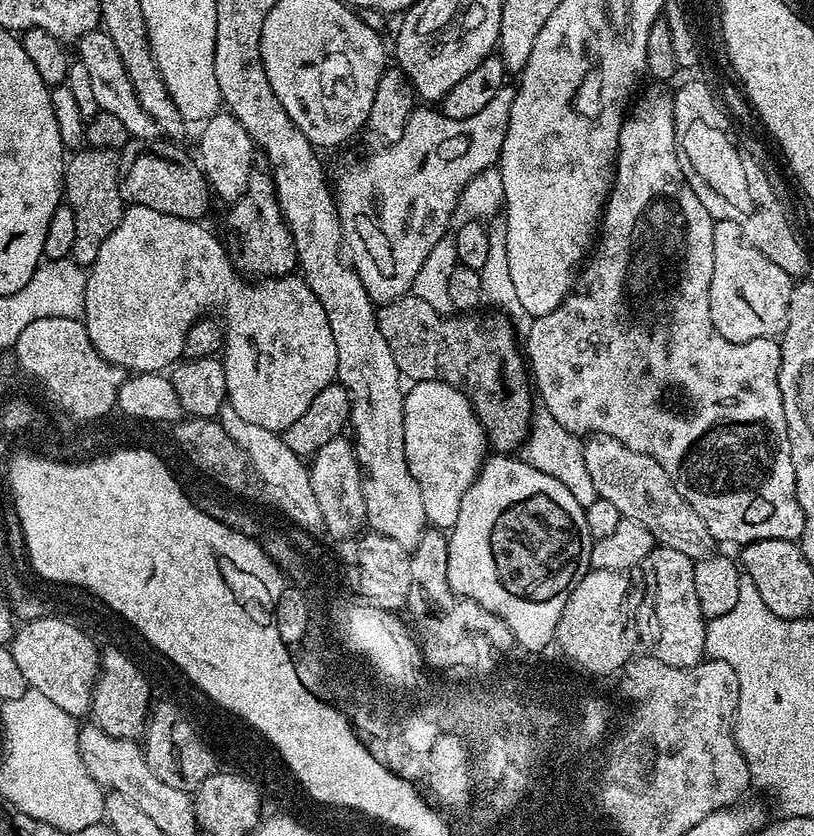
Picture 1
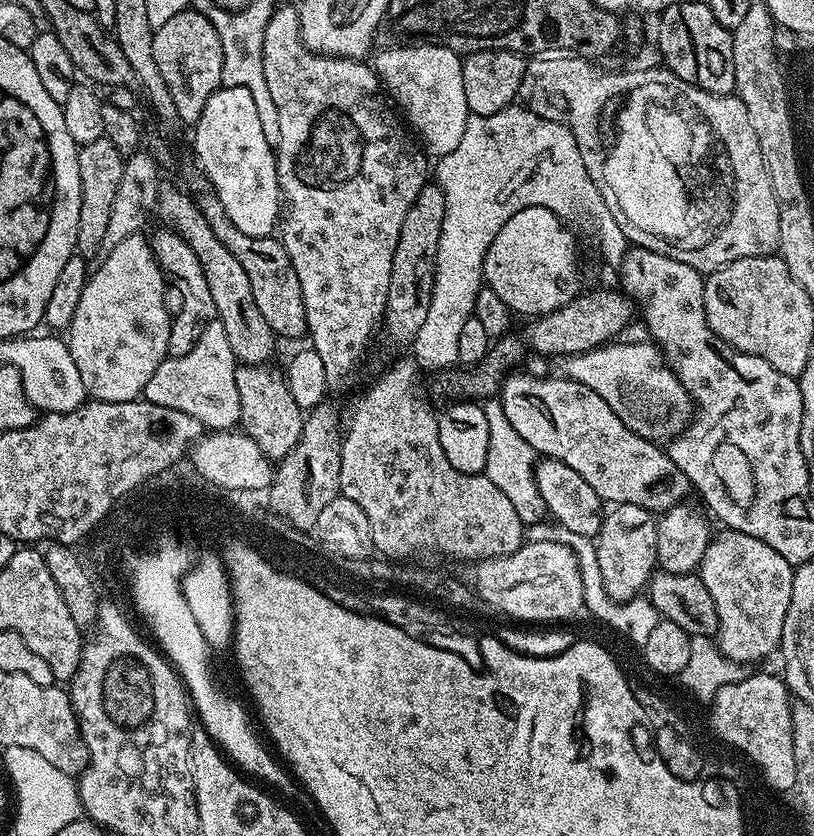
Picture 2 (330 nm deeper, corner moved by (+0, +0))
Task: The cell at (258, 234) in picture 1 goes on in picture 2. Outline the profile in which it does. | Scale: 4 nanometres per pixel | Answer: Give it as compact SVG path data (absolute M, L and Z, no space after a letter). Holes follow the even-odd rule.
M240 364L237 367L239 427L244 435L258 442L258 450L262 450L268 460L279 462L294 450L302 434L306 412L298 406L298 402L294 402L285 373L272 367L268 364Z

